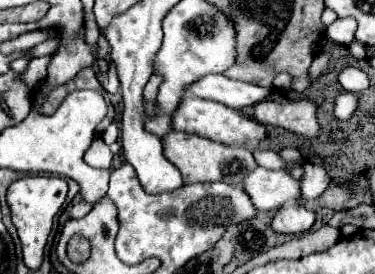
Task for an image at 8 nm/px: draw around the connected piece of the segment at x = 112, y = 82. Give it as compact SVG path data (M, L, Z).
M109 60L109 70L107 75L98 74L97 77L107 92L116 94L120 91L120 84L116 73L116 67L112 60Z

